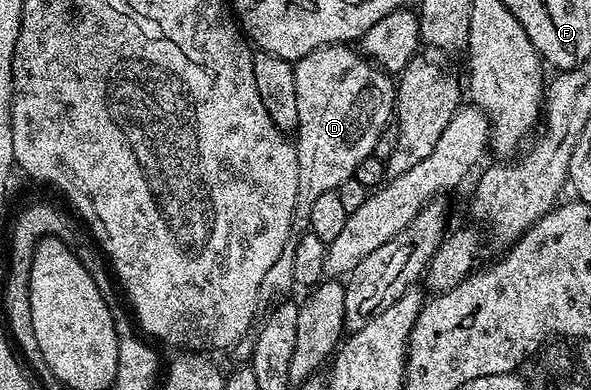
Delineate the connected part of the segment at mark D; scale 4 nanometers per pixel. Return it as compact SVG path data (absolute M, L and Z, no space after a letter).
M328 44L326 48L317 48L311 54L307 54L303 59L296 61L293 64L293 73L295 74L295 98L299 98L299 122L297 123L297 130L295 133L295 143L297 146L297 169L299 170L299 190L295 196L295 209L292 211L292 224L289 231L289 239L283 246L283 251L275 261L274 265L267 270L267 275L263 278L263 283L259 285L258 301L262 305L269 306L274 302L280 301L289 291L295 288L295 283L292 276L292 263L295 256L295 246L298 245L298 238L303 233L310 231L311 211L315 205L315 200L322 197L328 192L336 192L339 186L343 186L343 182L354 179L357 174L357 167L359 162L363 162L363 158L373 155L373 147L376 139L382 136L385 129L385 124L391 120L395 112L395 80L390 73L386 72L384 68L378 68L376 64L370 62L356 47L349 44Z

